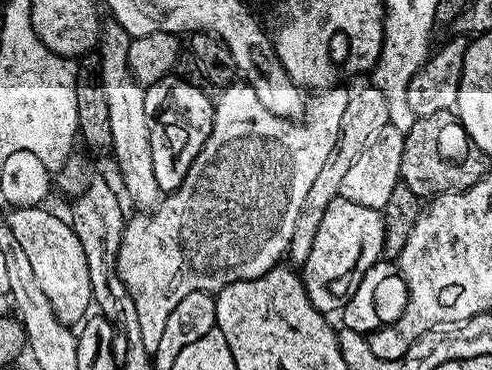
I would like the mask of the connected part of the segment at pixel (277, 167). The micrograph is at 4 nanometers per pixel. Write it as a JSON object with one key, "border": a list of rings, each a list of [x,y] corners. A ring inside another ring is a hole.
{"border":[[[245,82],[232,85],[219,100],[216,100],[212,130],[206,135],[206,141],[202,143],[200,154],[196,154],[189,161],[184,174],[184,182],[180,182],[180,186],[175,192],[165,193],[162,199],[158,201],[157,208],[153,209],[149,214],[138,214],[142,216],[134,217],[131,215],[126,221],[123,241],[120,242],[119,277],[123,280],[128,294],[132,296],[132,300],[136,304],[137,317],[140,318],[141,337],[144,338],[144,346],[147,347],[151,354],[156,350],[156,346],[160,346],[160,334],[164,334],[164,325],[168,322],[168,314],[172,314],[174,307],[187,294],[192,294],[193,292],[212,292],[217,294],[221,288],[228,286],[232,282],[260,278],[265,272],[276,267],[281,261],[278,260],[281,256],[283,259],[289,253],[290,239],[296,230],[296,218],[300,218],[300,206],[304,206],[304,198],[308,194],[313,180],[320,175],[320,169],[324,167],[324,162],[328,162],[328,158],[334,153],[334,147],[340,134],[340,122],[344,118],[344,110],[348,110],[350,94],[351,89],[349,87],[341,88],[341,86],[335,87],[333,90],[319,91],[315,95],[318,97],[311,104],[309,101],[308,107],[305,109],[306,124],[298,124],[299,122],[294,120],[285,120],[276,114],[272,114],[272,110],[265,108],[260,102],[260,98],[256,98],[256,90]]]}

